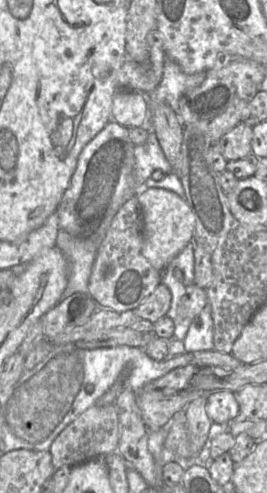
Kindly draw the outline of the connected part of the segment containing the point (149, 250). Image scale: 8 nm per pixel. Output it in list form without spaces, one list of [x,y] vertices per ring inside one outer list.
[[[143,188],[138,194],[143,219],[142,255],[159,272],[193,240],[195,216],[184,198],[161,188]]]

